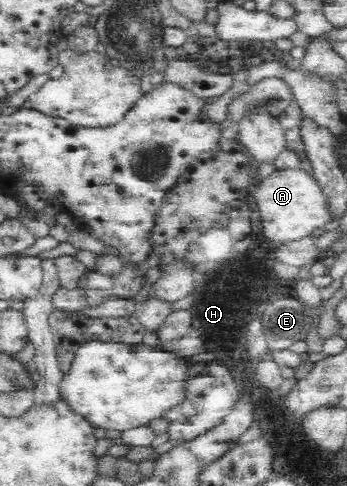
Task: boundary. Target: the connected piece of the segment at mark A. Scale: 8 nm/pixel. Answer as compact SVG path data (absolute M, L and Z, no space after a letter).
M300 168L275 169L257 186L254 198L261 216L263 234L270 241L281 245L316 234L329 227L331 215L327 211L327 199L313 174Z

